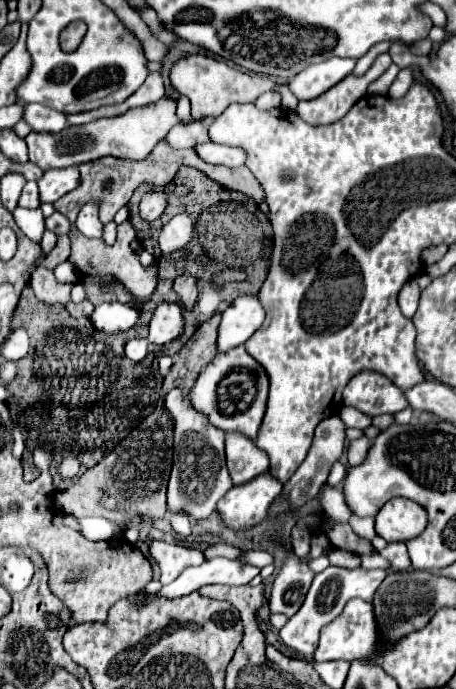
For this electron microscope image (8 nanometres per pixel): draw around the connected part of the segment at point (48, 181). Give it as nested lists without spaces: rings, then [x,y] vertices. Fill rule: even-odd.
[[[77,167],[49,169],[37,181],[37,185],[39,185],[39,201],[41,203],[55,203],[65,193],[77,189],[79,181],[81,181],[81,175],[79,175]]]

